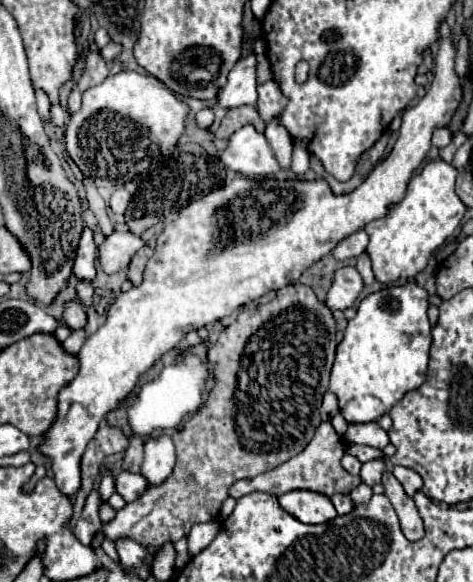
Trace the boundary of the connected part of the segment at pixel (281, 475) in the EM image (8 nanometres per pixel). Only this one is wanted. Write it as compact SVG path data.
M322 422L316 428L316 434L314 434L312 442L308 442L308 446L300 454L296 454L296 458L290 458L288 462L284 462L284 466L278 466L270 472L258 474L256 478L238 480L236 484L230 486L228 494L236 500L240 496L250 494L250 492L266 492L266 494L274 494L274 496L282 496L282 494L292 492L292 490L314 490L314 492L320 492L324 496L332 496L336 492L350 494L358 486L358 476L348 474L340 466L342 456L344 456L344 438L340 438L334 432L330 422Z

